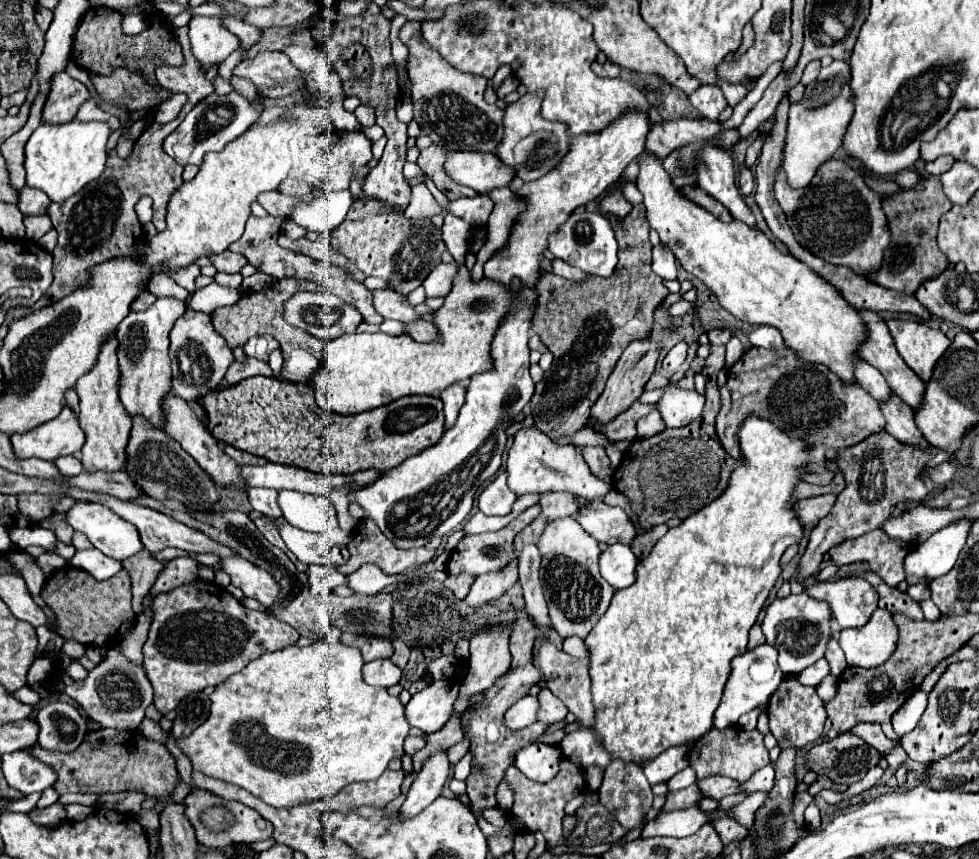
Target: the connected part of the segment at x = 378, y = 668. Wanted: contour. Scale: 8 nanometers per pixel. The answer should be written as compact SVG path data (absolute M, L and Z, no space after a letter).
M389 658L373 660L373 662L367 662L363 666L363 678L371 686L389 688L401 680L401 668L395 666Z

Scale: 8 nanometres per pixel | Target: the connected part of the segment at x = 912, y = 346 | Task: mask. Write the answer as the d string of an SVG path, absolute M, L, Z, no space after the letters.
M889 320L887 326L901 358L923 382L929 382L935 364L939 362L951 340L941 330L933 330L913 320Z

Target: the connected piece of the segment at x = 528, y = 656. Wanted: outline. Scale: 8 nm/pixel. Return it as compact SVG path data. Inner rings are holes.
M519 612L515 616L511 644L509 644L511 656L513 656L509 674L501 680L501 686L489 688L485 692L485 700L479 704L473 704L467 710L467 714L463 716L463 732L465 732L465 736L469 736L471 752L473 752L473 770L467 778L467 796L471 800L471 810L475 812L475 816L479 816L483 808L497 806L495 790L497 790L497 784L501 782L505 770L509 768L515 750L519 750L521 746L527 746L531 740L535 740L537 736L541 736L549 730L549 724L545 724L545 722L535 722L535 724L531 724L531 728L519 730L519 732L511 732L509 728L503 726L503 714L507 712L507 708L511 704L515 704L521 696L529 694L529 690L541 682L541 672L533 666L533 646L537 644L537 640L539 640L539 628L535 626L533 618L527 612Z

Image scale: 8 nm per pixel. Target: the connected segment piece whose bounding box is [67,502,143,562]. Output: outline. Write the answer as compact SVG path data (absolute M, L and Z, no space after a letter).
M79 502L67 512L67 522L73 526L73 530L87 534L87 538L91 540L91 544L97 550L101 550L105 556L115 558L119 562L123 562L125 558L129 558L129 556L133 556L133 554L143 550L143 544L141 544L137 528L131 526L121 516L117 516L111 508L105 508L103 504L93 504L93 502L83 504L83 502Z

